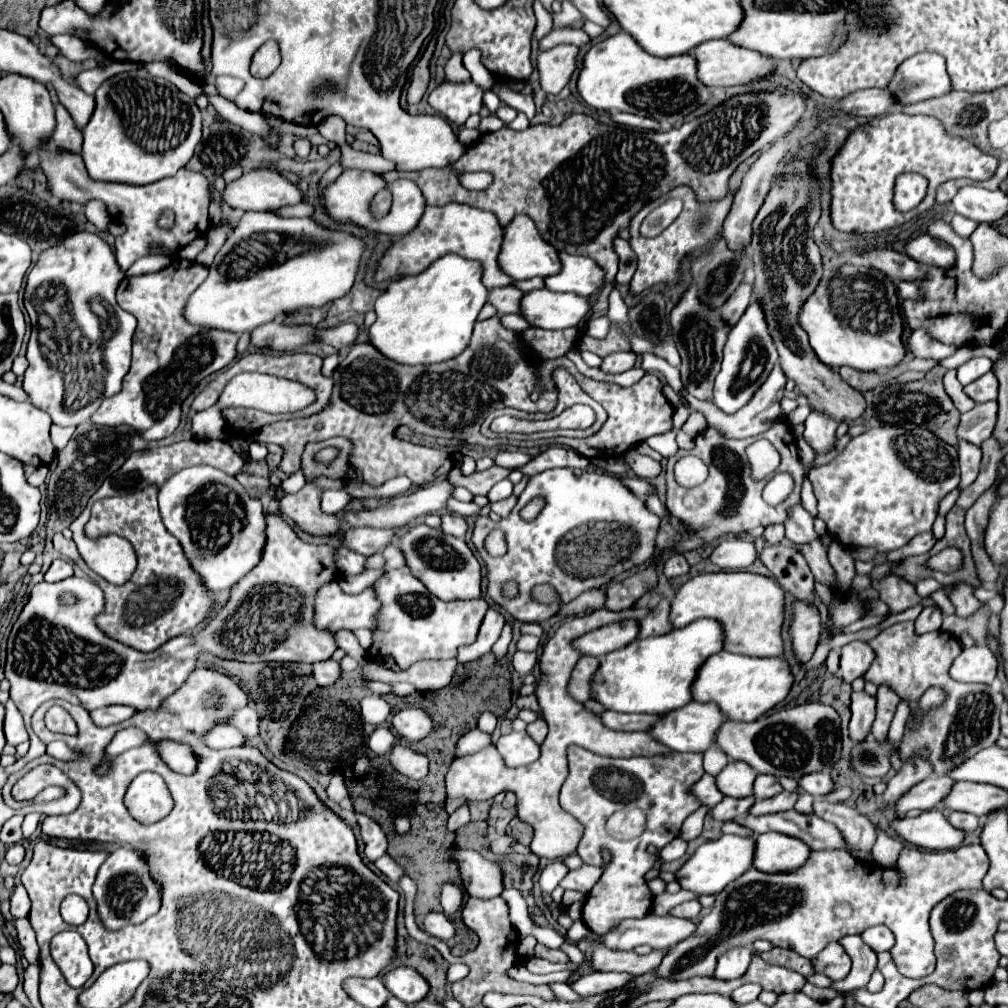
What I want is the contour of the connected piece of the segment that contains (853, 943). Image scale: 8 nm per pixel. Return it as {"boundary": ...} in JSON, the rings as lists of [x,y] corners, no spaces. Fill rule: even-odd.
{"boundary":[[[843,936],[839,944],[845,948],[849,958],[853,960],[853,966],[849,976],[839,982],[833,982],[831,988],[841,994],[847,994],[857,988],[865,988],[873,970],[877,968],[877,954],[859,936]]]}

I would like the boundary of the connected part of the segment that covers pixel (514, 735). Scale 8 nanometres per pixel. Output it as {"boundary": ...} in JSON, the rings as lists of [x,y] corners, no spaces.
{"boundary":[[[511,732],[507,736],[501,736],[495,746],[511,768],[527,766],[535,762],[541,754],[539,744],[527,732]]]}

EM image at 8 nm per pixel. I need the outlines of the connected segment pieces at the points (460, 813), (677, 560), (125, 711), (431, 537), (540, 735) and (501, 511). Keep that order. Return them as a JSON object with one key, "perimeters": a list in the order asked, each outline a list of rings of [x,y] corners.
{"perimeters":[[[[463,802],[451,816],[449,816],[449,830],[459,830],[463,824],[469,822],[469,802]]],[[[673,554],[663,562],[663,574],[667,578],[675,578],[675,576],[683,576],[689,572],[689,564],[685,560],[685,556],[681,554]]],[[[105,706],[105,708],[97,708],[91,712],[91,720],[97,726],[111,726],[115,722],[123,722],[127,718],[131,718],[135,714],[133,708],[129,706]]],[[[427,524],[413,526],[401,538],[401,550],[407,556],[407,566],[413,574],[441,600],[461,600],[461,598],[479,598],[481,596],[481,564],[473,556],[465,540],[443,534],[441,530],[429,528]]],[[[538,718],[531,724],[527,724],[527,732],[533,736],[533,738],[537,738],[539,740],[539,744],[545,740],[545,736],[547,736],[547,724],[543,722],[543,719]]],[[[509,496],[509,498],[501,500],[501,502],[493,502],[491,512],[495,512],[501,518],[507,518],[511,514],[511,510],[515,508],[515,504],[517,504],[517,496]]]]}

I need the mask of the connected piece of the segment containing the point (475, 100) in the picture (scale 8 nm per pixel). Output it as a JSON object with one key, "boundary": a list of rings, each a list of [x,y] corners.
{"boundary":[[[443,82],[427,96],[429,104],[457,126],[463,126],[471,114],[479,114],[483,108],[483,90],[473,82],[451,84]]]}

